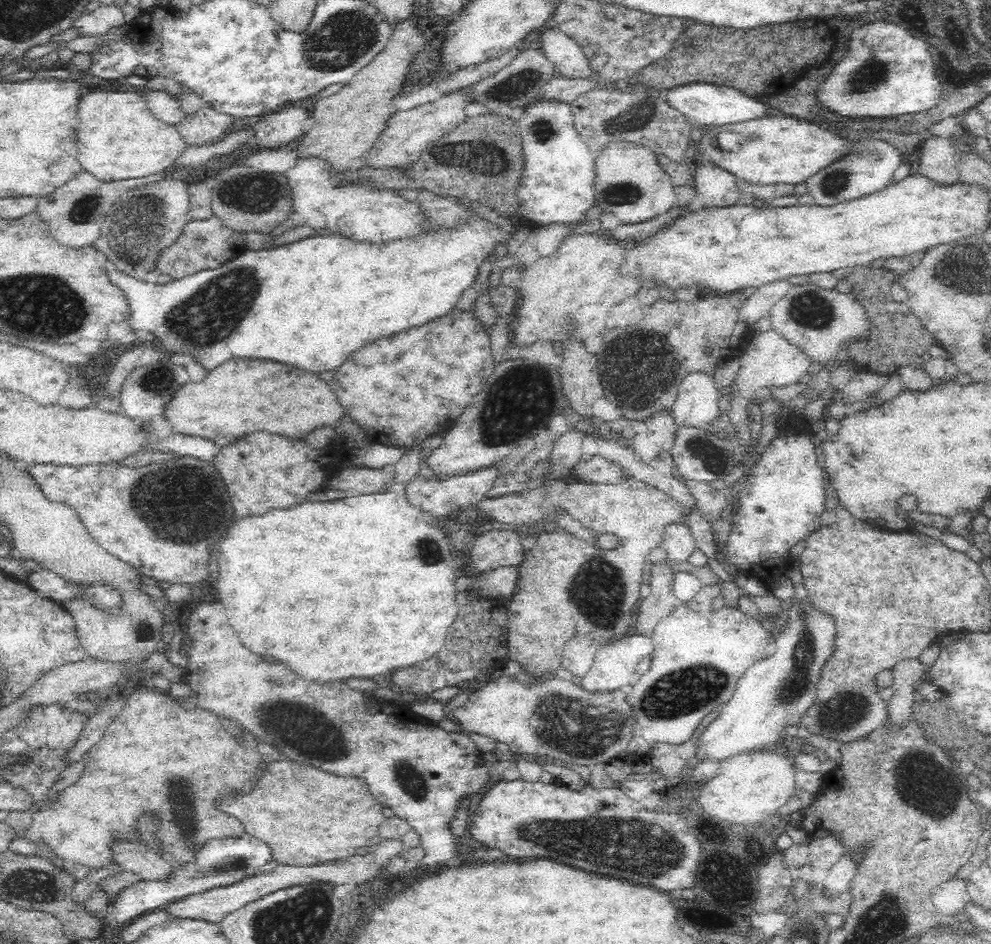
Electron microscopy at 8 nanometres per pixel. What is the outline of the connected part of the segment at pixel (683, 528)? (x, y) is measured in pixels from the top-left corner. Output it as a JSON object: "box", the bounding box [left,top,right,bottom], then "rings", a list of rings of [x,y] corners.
{"box":[660,522,695,563],"rings":[[[684,522],[666,526],[662,542],[660,544],[667,552],[670,563],[681,563],[688,560],[688,556],[694,552],[695,542],[690,529]]]}

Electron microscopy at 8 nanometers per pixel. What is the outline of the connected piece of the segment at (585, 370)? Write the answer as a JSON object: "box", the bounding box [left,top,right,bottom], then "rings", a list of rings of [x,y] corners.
{"box":[560,342,604,418],"rings":[[[566,342],[564,348],[564,360],[560,360],[564,362],[560,364],[563,392],[578,416],[594,418],[594,402],[604,398],[596,358],[588,354],[582,344],[576,342]]]}

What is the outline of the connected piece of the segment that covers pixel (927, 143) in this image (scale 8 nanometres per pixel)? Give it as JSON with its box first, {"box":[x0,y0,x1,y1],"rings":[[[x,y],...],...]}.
{"box":[914,136,960,186],"rings":[[[924,136],[920,162],[914,174],[938,186],[960,184],[956,168],[956,152],[950,137]]]}

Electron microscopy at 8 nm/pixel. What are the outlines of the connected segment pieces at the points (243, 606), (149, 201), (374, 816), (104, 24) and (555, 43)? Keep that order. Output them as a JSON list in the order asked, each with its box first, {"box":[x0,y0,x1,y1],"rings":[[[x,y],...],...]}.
[{"box":[212,447,458,682],"rings":[[[410,447],[396,462],[394,484],[380,494],[362,494],[347,496],[336,502],[302,502],[292,510],[270,510],[264,516],[248,516],[230,526],[228,536],[215,546],[216,582],[213,583],[212,598],[222,604],[234,631],[238,633],[241,643],[247,649],[260,656],[272,656],[278,662],[286,664],[304,680],[330,682],[330,680],[350,680],[350,678],[368,679],[380,674],[391,674],[394,670],[422,663],[435,656],[444,646],[446,630],[454,622],[457,615],[457,590],[455,580],[458,571],[454,568],[454,558],[450,556],[448,544],[449,533],[442,526],[432,524],[426,515],[412,507],[403,493],[403,486],[416,474],[420,464],[420,448]]]},{"box":[94,178,192,280],"rings":[[[164,178],[160,181],[137,186],[126,191],[107,212],[102,223],[100,238],[94,242],[94,248],[106,255],[108,263],[126,276],[144,280],[144,275],[154,270],[157,254],[171,245],[181,233],[184,225],[192,220],[189,216],[190,191],[186,181],[182,179]]]},{"box":[217,760,385,867],"rings":[[[292,760],[272,762],[266,770],[266,776],[258,776],[260,780],[250,794],[218,800],[217,806],[222,812],[240,819],[246,833],[264,842],[273,853],[272,860],[278,865],[308,867],[350,858],[358,848],[367,846],[379,834],[385,819],[382,813],[384,806],[372,796],[364,779],[336,776]]]},{"box":[72,5,125,38],"rings":[[[100,5],[92,12],[84,11],[80,18],[72,24],[74,30],[80,32],[84,38],[96,38],[96,36],[106,36],[112,28],[125,24],[125,17],[116,5]]]},{"box":[539,26,594,79],"rings":[[[549,26],[539,36],[540,47],[546,51],[546,57],[555,66],[558,75],[571,79],[594,78],[594,69],[580,44],[562,34],[558,28]]]}]

